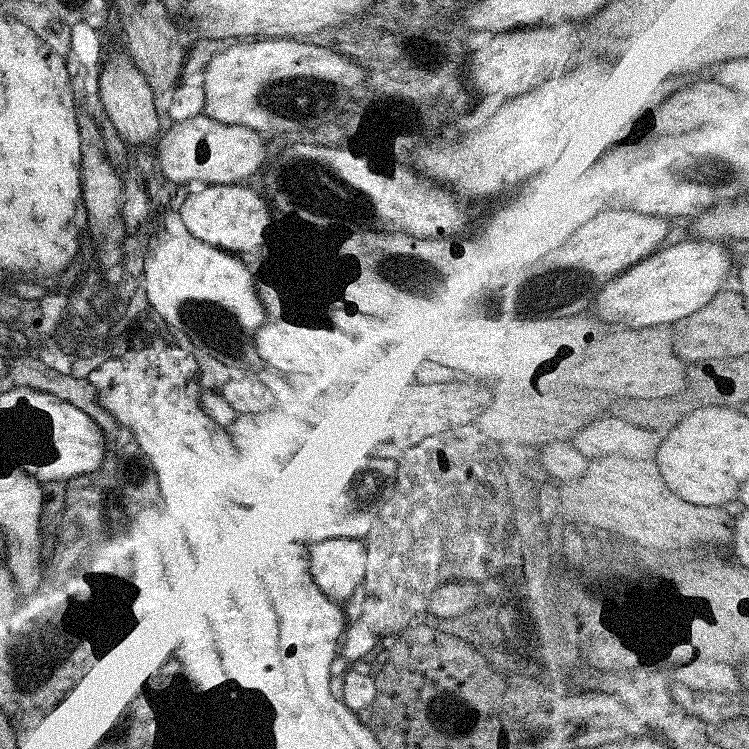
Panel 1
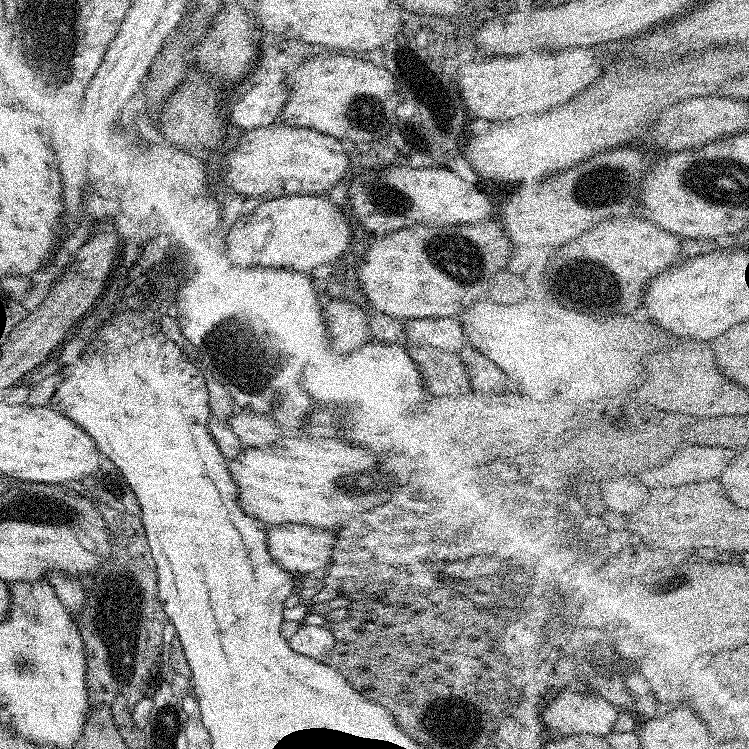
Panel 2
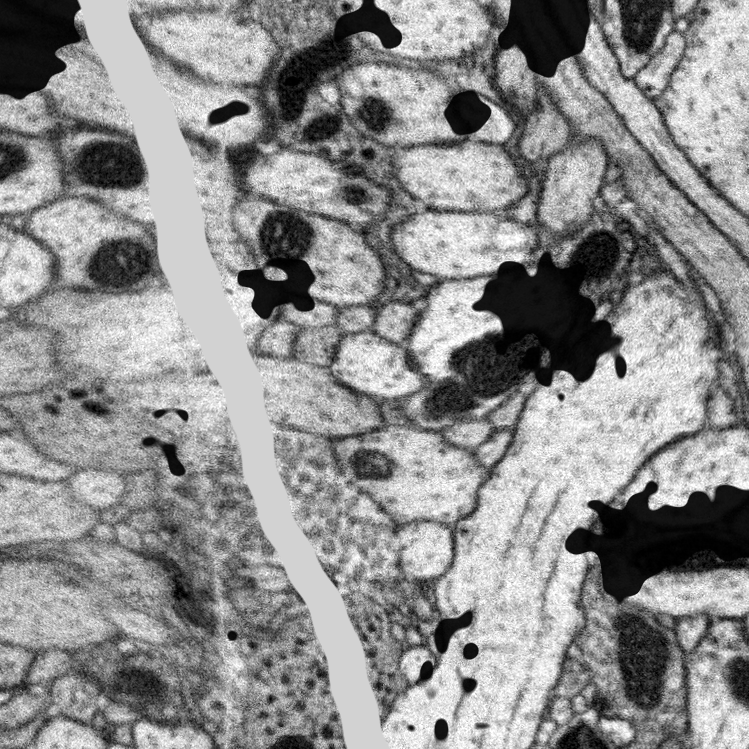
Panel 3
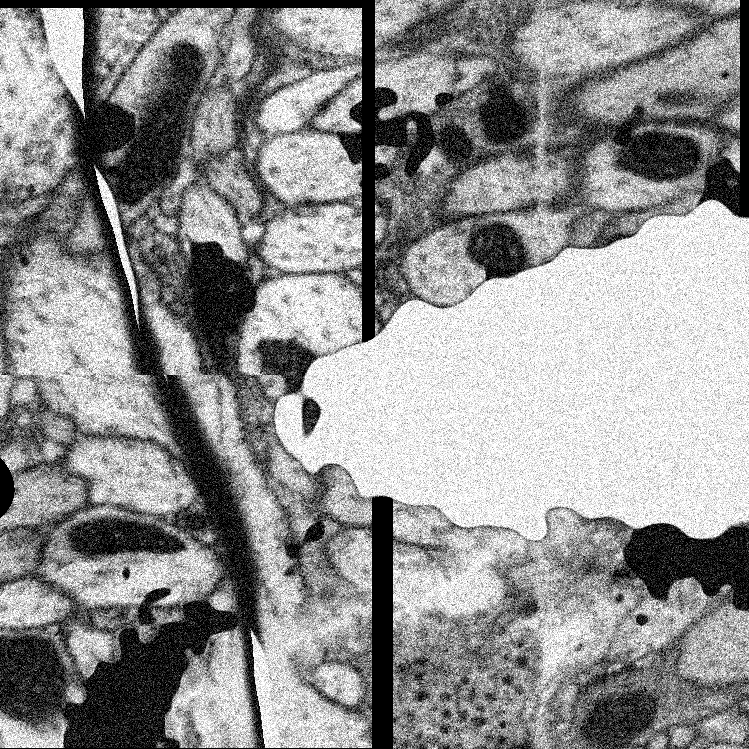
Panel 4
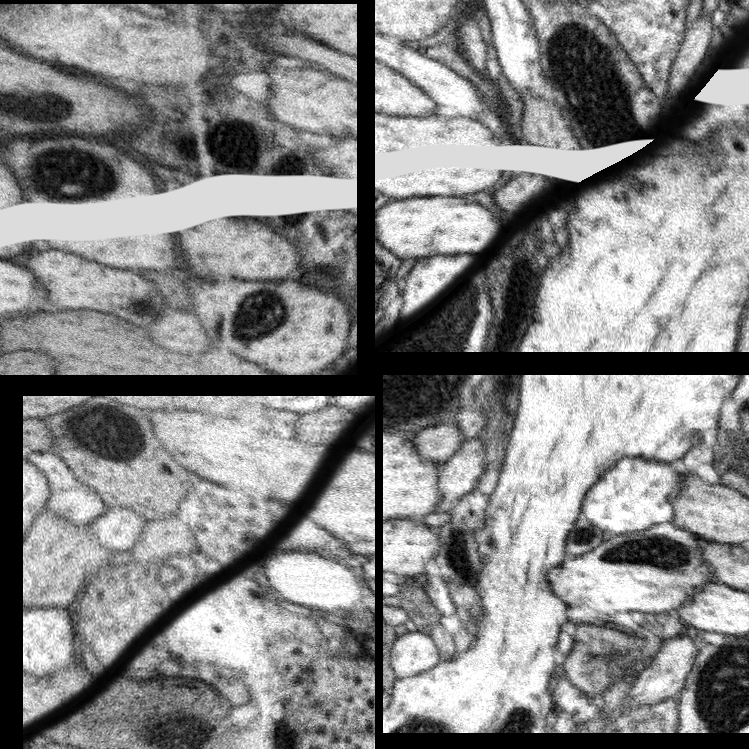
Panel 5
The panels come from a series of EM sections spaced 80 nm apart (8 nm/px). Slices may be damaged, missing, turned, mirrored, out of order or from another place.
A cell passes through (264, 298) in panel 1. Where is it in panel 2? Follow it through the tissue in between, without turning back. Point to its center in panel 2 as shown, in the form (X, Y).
(348, 329)

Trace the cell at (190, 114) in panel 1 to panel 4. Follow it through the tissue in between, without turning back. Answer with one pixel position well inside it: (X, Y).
(284, 112)

